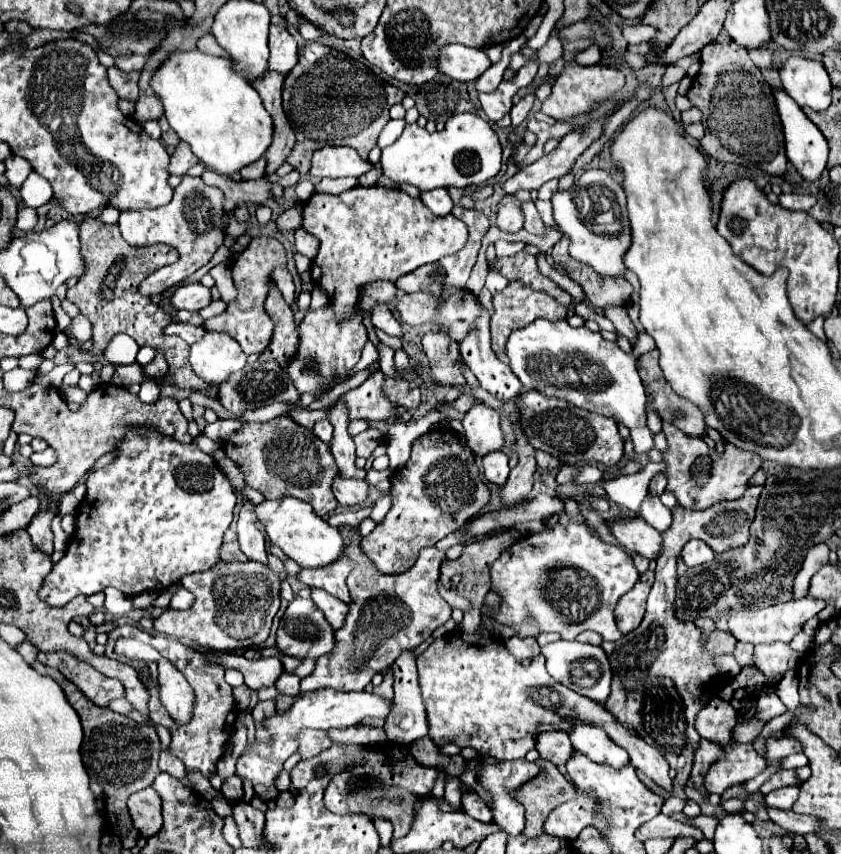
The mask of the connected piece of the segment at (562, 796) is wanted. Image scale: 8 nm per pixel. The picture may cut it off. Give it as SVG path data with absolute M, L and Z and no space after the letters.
M537 759L537 765L541 767L539 775L523 783L519 789L515 789L515 797L525 807L525 833L535 835L537 829L543 825L541 819L547 817L551 809L557 805L569 801L569 797L575 795L573 785L561 775L561 771L545 759Z

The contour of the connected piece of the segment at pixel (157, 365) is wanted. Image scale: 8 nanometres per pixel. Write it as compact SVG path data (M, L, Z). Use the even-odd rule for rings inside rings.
M157 351L155 359L153 359L149 365L145 365L145 367L143 367L143 375L145 375L145 377L149 377L149 379L153 379L153 377L163 377L165 373L167 373L165 357L163 357L163 353L159 353L159 351Z

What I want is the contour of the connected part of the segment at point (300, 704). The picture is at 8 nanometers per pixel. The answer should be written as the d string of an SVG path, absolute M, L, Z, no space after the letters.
M331 687L301 693L295 697L291 709L287 713L275 713L273 717L263 721L263 727L269 731L269 741L263 743L259 739L253 739L253 745L243 751L243 755L237 759L237 777L251 781L255 795L259 795L265 801L271 801L279 795L275 787L275 779L283 771L283 763L297 751L297 735L303 729L345 729L351 725L361 723L365 717L387 717L391 709L391 703L383 697L377 697L373 693L361 691L361 693L343 693L335 691Z

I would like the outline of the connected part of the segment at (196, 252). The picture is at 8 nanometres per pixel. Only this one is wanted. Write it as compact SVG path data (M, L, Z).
M185 175L183 181L175 187L175 195L171 203L159 207L159 209L139 209L139 211L121 211L119 217L119 229L121 235L127 243L131 245L153 245L153 243L167 243L173 245L179 251L179 259L171 267L161 267L153 275L149 275L141 283L141 293L143 295L157 295L173 285L181 283L189 275L193 275L197 269L207 265L213 257L213 253L223 245L225 239L225 229L223 229L223 219L225 219L225 195L217 187L209 187L203 183L201 177L191 177Z

